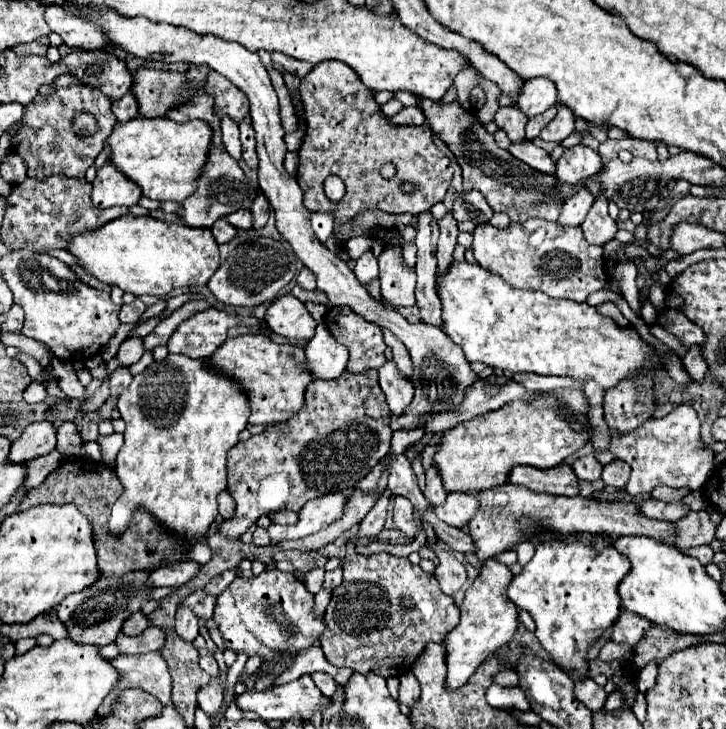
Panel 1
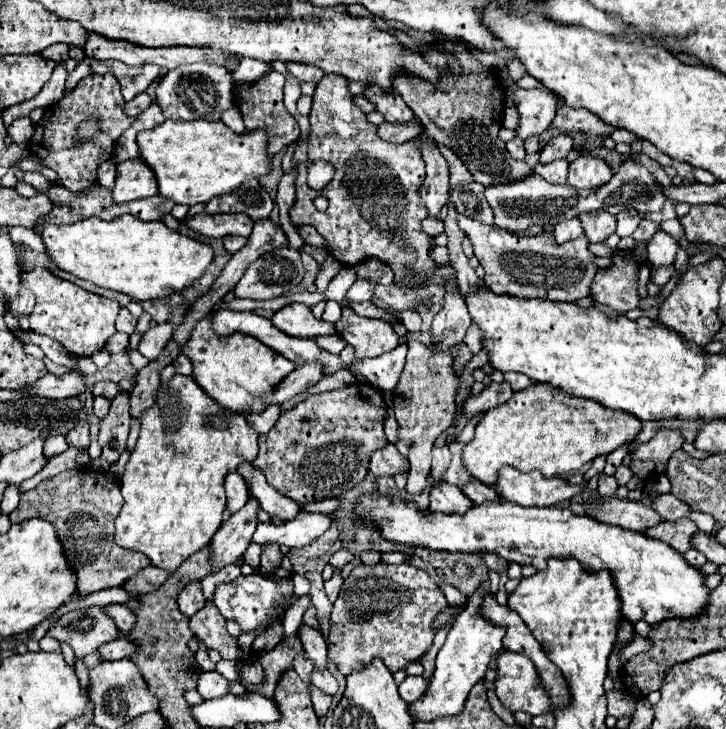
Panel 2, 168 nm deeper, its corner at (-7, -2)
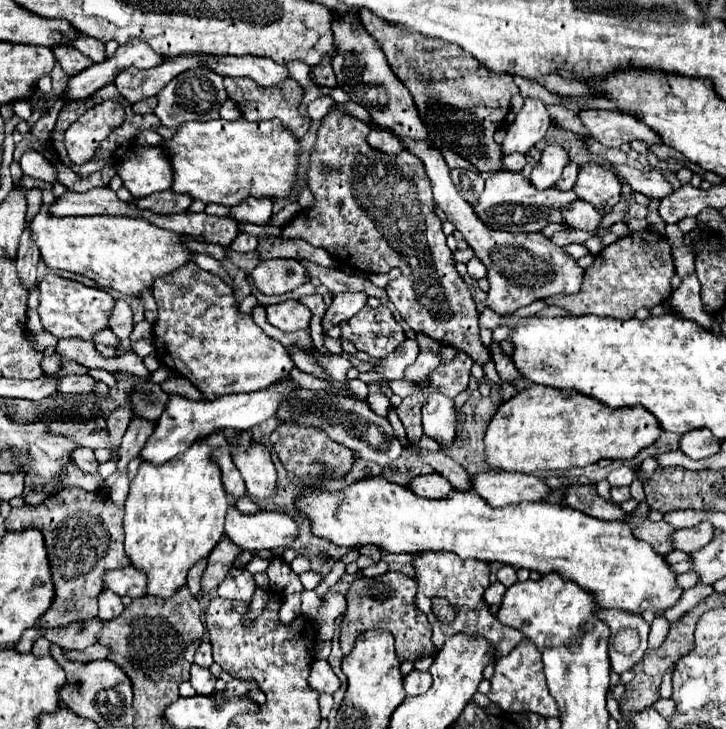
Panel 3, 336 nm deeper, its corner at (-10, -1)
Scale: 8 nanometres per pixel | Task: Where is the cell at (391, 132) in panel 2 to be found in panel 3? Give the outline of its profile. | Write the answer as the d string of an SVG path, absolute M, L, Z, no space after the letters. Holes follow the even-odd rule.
M377 127L371 129L371 133L367 135L367 143L373 149L379 149L379 151L389 153L389 155L397 155L399 147L403 147L403 143L395 135L391 135L389 131L379 131Z

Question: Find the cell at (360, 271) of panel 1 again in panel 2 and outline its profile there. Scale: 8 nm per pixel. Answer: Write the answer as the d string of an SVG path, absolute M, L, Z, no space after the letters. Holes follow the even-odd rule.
M356 280L352 284L352 288L346 292L346 298L340 302L340 306L350 306L352 302L364 302L364 300L370 300L374 296L374 288L376 284L374 282L368 282L368 280Z

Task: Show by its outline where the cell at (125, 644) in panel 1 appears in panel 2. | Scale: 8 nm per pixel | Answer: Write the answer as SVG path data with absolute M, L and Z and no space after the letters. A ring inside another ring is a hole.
M112 640L108 644L102 644L98 648L98 656L100 660L120 660L120 658L128 658L132 654L132 642L130 640Z

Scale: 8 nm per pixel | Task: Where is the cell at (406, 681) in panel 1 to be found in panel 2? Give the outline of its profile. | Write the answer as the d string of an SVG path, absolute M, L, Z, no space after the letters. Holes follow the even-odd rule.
M406 676L406 680L398 686L398 692L400 692L402 700L412 704L426 692L426 680L422 676Z

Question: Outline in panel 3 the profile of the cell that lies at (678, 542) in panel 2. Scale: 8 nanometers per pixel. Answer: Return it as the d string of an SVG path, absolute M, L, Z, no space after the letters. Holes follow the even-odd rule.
M647 519L633 533L635 533L637 539L647 541L661 555L667 555L667 553L671 553L675 549L675 547L671 547L671 535L675 533L675 527L665 523L665 521L653 523L653 521Z

